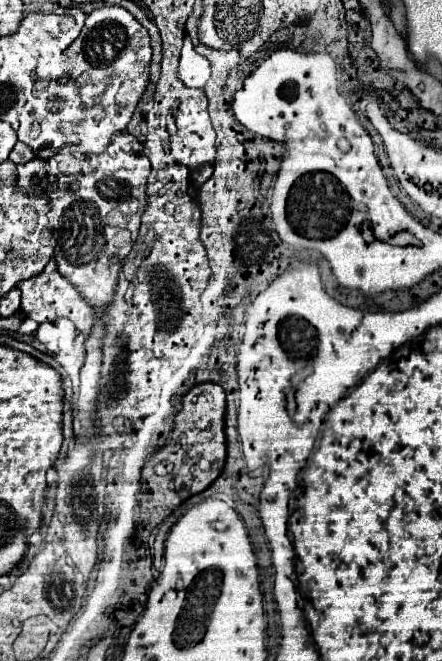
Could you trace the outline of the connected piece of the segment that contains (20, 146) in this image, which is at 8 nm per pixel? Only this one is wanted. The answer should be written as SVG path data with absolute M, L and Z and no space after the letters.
M16 142L14 150L10 152L10 160L12 160L14 164L26 164L26 162L30 162L30 160L34 160L34 158L36 158L34 152L32 152L30 146L26 146L24 142Z

